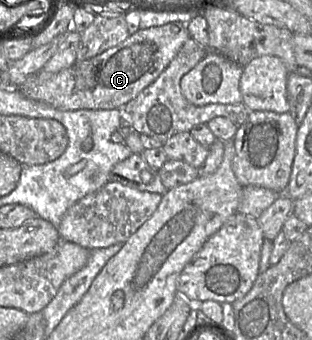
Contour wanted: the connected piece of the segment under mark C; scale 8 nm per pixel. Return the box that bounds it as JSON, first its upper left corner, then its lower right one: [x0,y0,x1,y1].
[17,22,189,110]

